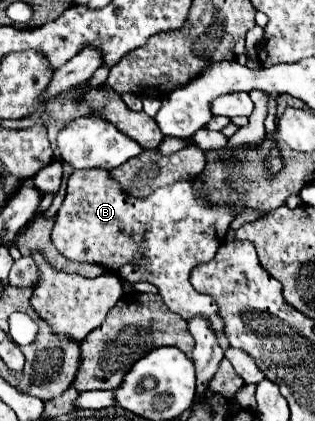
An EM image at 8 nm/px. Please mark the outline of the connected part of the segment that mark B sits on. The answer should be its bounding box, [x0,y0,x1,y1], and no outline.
[52,169,234,351]

